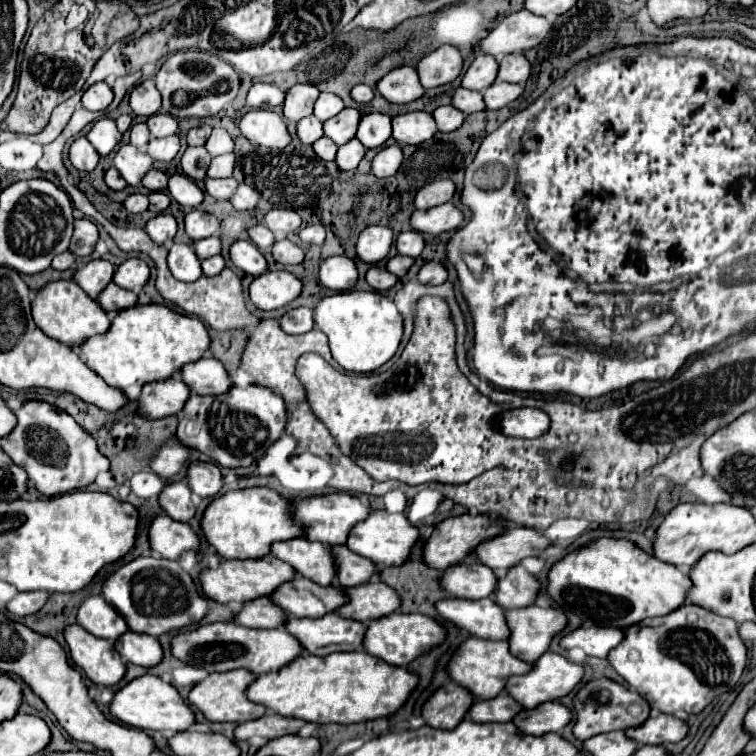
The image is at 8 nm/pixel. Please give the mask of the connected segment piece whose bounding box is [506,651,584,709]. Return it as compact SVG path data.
M548 651L534 663L534 669L528 675L510 677L506 683L506 693L512 695L516 701L520 701L526 709L534 709L546 701L560 701L562 697L574 691L574 687L582 681L582 677L584 677L584 665L572 663L566 657Z

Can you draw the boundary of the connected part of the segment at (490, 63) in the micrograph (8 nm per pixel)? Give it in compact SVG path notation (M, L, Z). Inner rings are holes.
M480 53L468 67L462 79L462 87L472 91L486 91L498 77L498 61L492 55Z

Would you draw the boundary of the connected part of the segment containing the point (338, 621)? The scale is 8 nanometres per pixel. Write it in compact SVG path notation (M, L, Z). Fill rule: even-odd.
M328 613L320 619L296 619L290 617L286 621L286 631L290 631L300 643L304 645L304 651L310 655L330 655L334 651L356 651L362 647L366 625L358 623L354 619L344 619L338 613Z

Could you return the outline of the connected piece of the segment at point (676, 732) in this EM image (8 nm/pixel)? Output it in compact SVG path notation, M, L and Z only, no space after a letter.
M656 715L638 727L626 729L626 735L640 745L662 745L678 743L688 735L688 723L672 715Z

